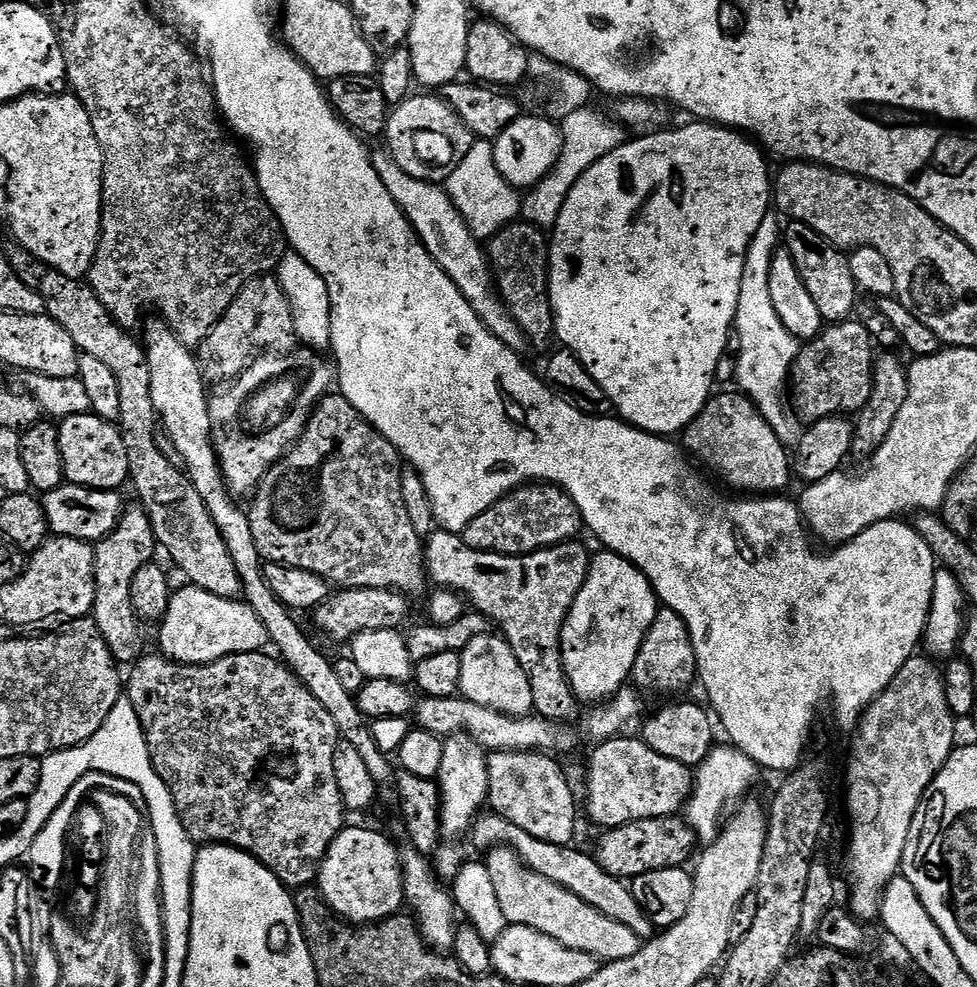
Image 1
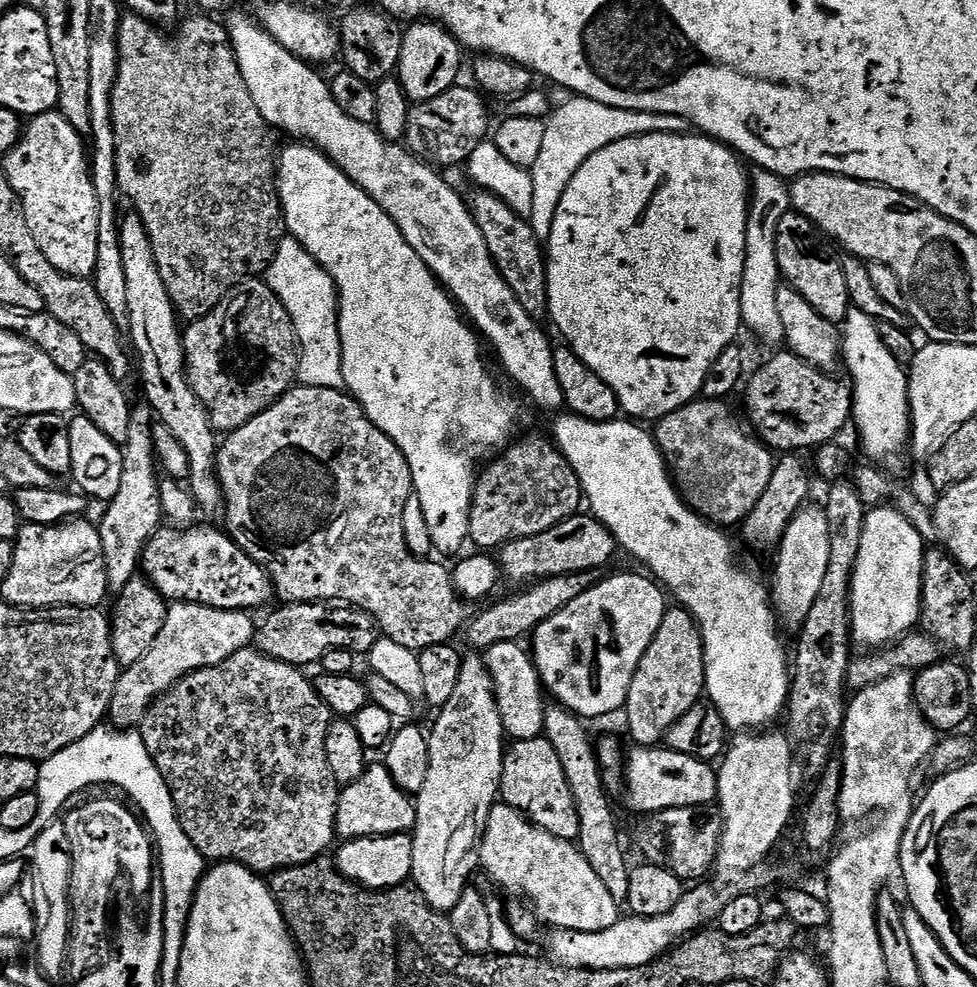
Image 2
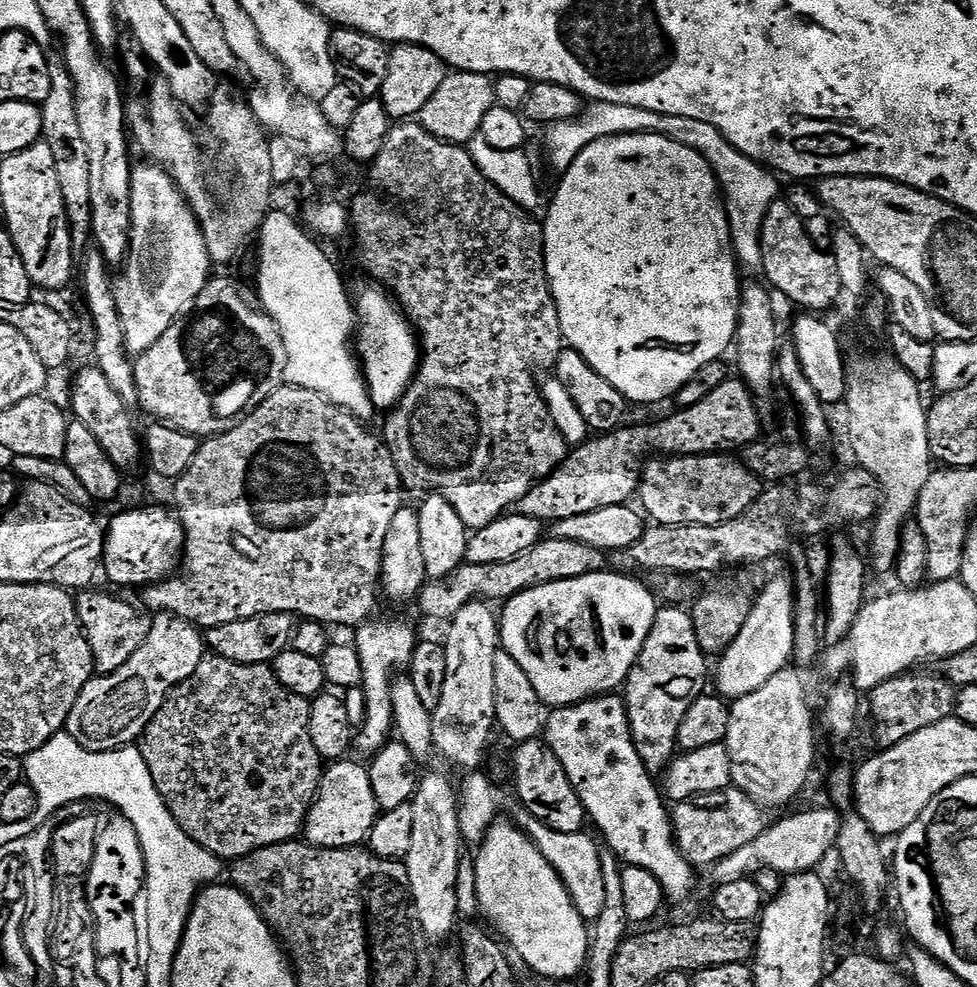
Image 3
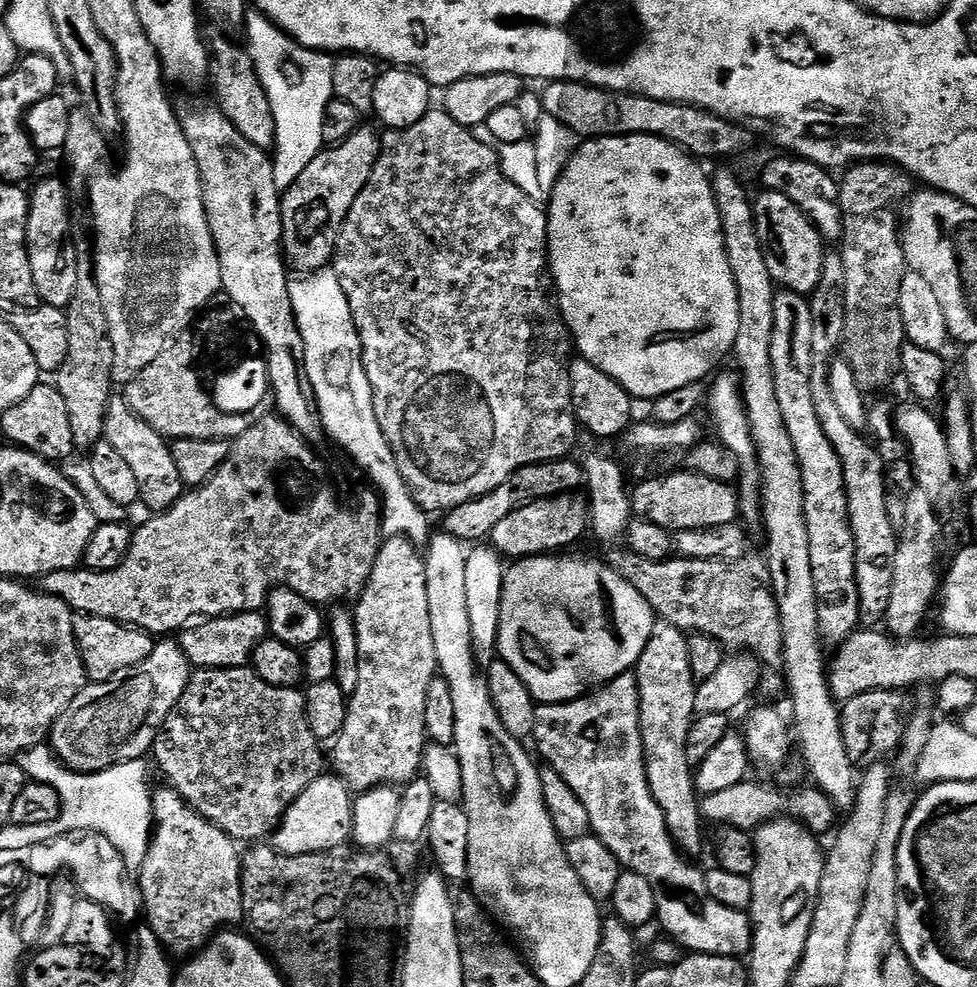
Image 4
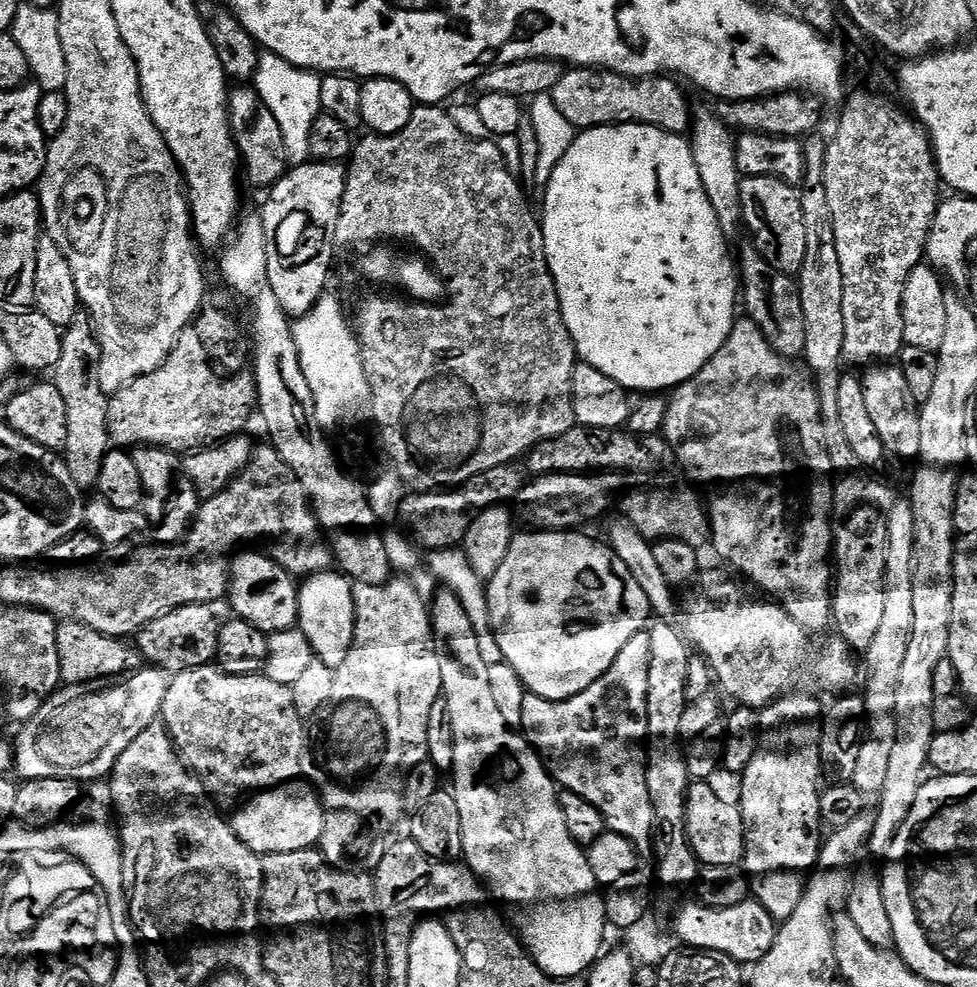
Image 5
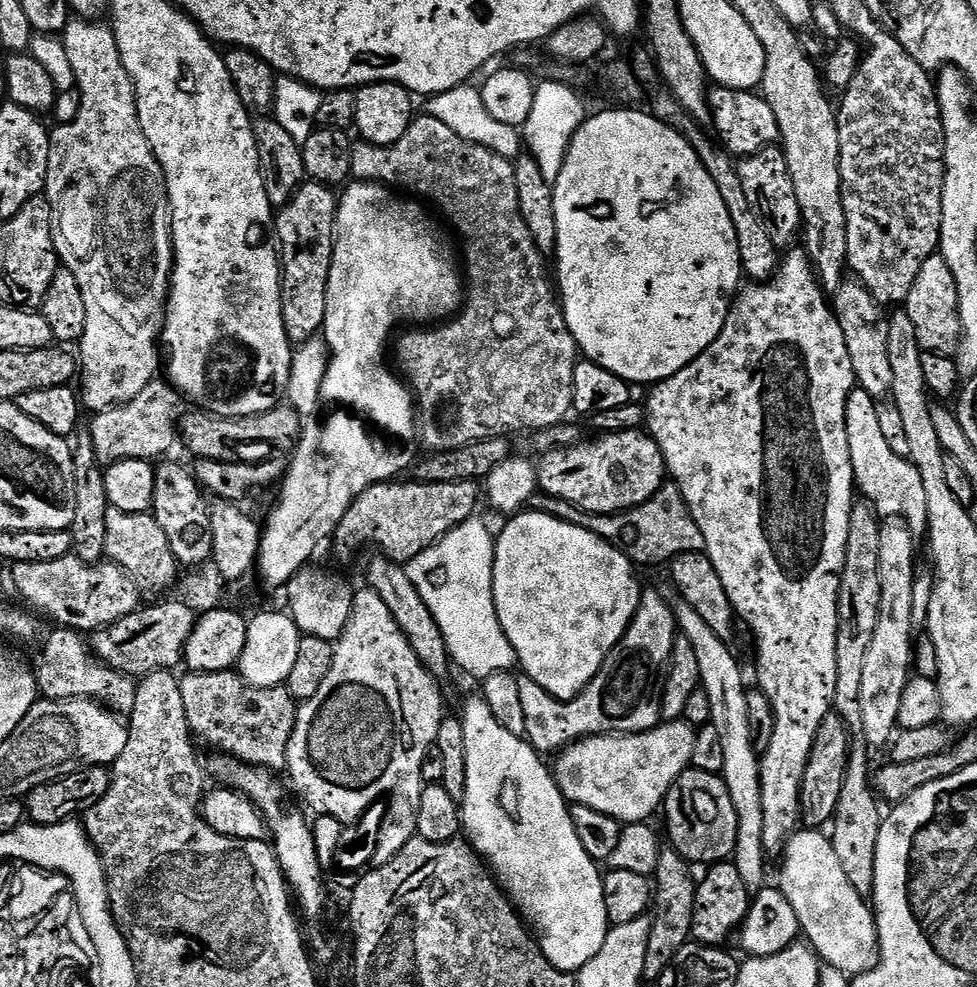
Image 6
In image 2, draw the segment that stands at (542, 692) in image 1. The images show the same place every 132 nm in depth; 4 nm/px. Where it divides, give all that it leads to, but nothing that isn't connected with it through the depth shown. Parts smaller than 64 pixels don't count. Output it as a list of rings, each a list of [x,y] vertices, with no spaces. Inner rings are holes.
[[[577,514],[569,516],[568,519],[564,520],[558,526],[554,526],[537,536],[522,538],[521,540],[511,540],[509,544],[505,544],[499,549],[498,563],[505,577],[509,576],[512,580],[528,580],[524,582],[539,582],[541,580],[548,580],[551,576],[565,576],[571,572],[600,570],[600,567],[615,552],[618,552],[618,545],[616,539],[612,536],[612,531],[591,514],[585,514],[585,516]],[[552,702],[544,709],[544,739],[554,746],[558,753],[558,762],[562,762],[562,770],[566,773],[566,782],[574,794],[574,802],[578,810],[580,835],[578,847],[580,853],[590,862],[590,867],[602,878],[606,890],[610,890],[610,898],[621,906],[627,905],[630,894],[630,874],[632,868],[624,857],[624,848],[620,845],[620,828],[616,825],[616,812],[612,809],[610,793],[604,786],[604,777],[600,770],[600,760],[596,757],[596,744],[588,733],[583,719],[576,713],[568,711],[563,704]]]

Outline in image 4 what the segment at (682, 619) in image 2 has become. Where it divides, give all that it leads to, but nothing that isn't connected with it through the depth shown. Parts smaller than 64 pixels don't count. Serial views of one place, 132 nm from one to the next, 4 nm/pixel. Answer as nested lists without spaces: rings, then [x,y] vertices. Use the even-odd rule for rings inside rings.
[[[663,622],[653,623],[652,633],[646,642],[646,650],[642,650],[640,661],[634,669],[634,681],[640,688],[640,729],[644,743],[644,765],[650,782],[650,790],[658,806],[664,809],[664,821],[667,823],[668,832],[673,840],[689,857],[698,856],[704,848],[701,828],[704,819],[700,815],[701,801],[696,788],[694,766],[688,761],[688,735],[696,712],[698,683],[691,672],[688,636],[681,632],[678,626]]]

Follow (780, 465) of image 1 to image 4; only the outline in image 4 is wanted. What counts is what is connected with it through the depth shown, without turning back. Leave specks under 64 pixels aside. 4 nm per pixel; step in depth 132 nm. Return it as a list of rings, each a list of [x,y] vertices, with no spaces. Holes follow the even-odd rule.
[[[683,470],[644,480],[637,488],[635,485],[631,489],[630,495],[632,511],[639,519],[649,520],[654,526],[662,526],[673,534],[726,526],[733,523],[742,512],[737,489],[732,484],[723,484],[714,478],[702,478],[702,474]]]

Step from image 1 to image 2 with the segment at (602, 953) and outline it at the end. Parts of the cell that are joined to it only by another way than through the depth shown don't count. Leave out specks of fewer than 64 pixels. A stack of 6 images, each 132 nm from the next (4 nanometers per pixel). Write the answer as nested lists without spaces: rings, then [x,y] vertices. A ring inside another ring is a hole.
[[[497,802],[488,815],[484,836],[480,839],[479,867],[485,868],[502,887],[509,888],[512,892],[521,892],[537,917],[543,923],[545,920],[546,923],[553,924],[553,929],[597,932],[614,926],[622,919],[621,905],[616,904],[614,898],[610,898],[610,890],[606,890],[602,878],[598,878],[596,871],[590,867],[590,862],[586,862],[586,858],[573,841],[563,840],[542,830],[531,820],[527,820],[521,812],[503,802]]]

